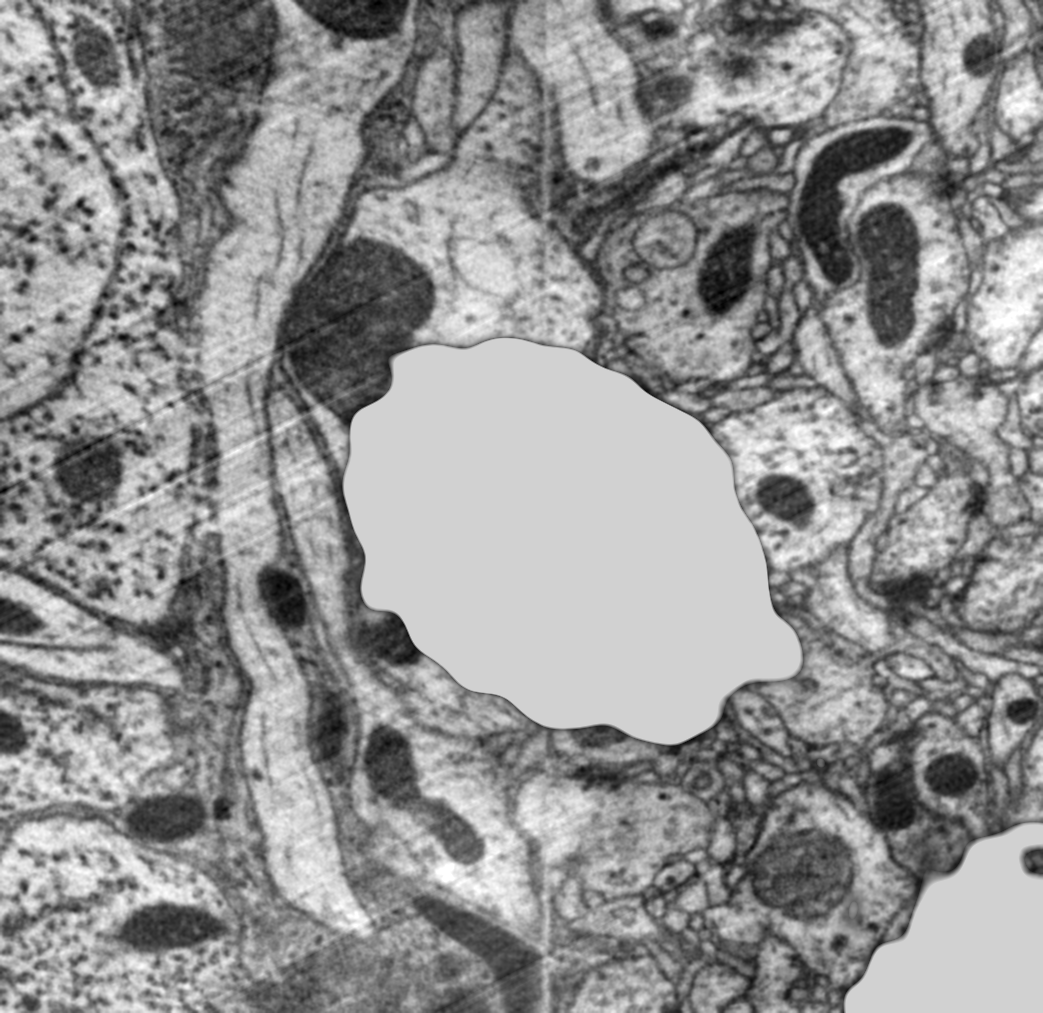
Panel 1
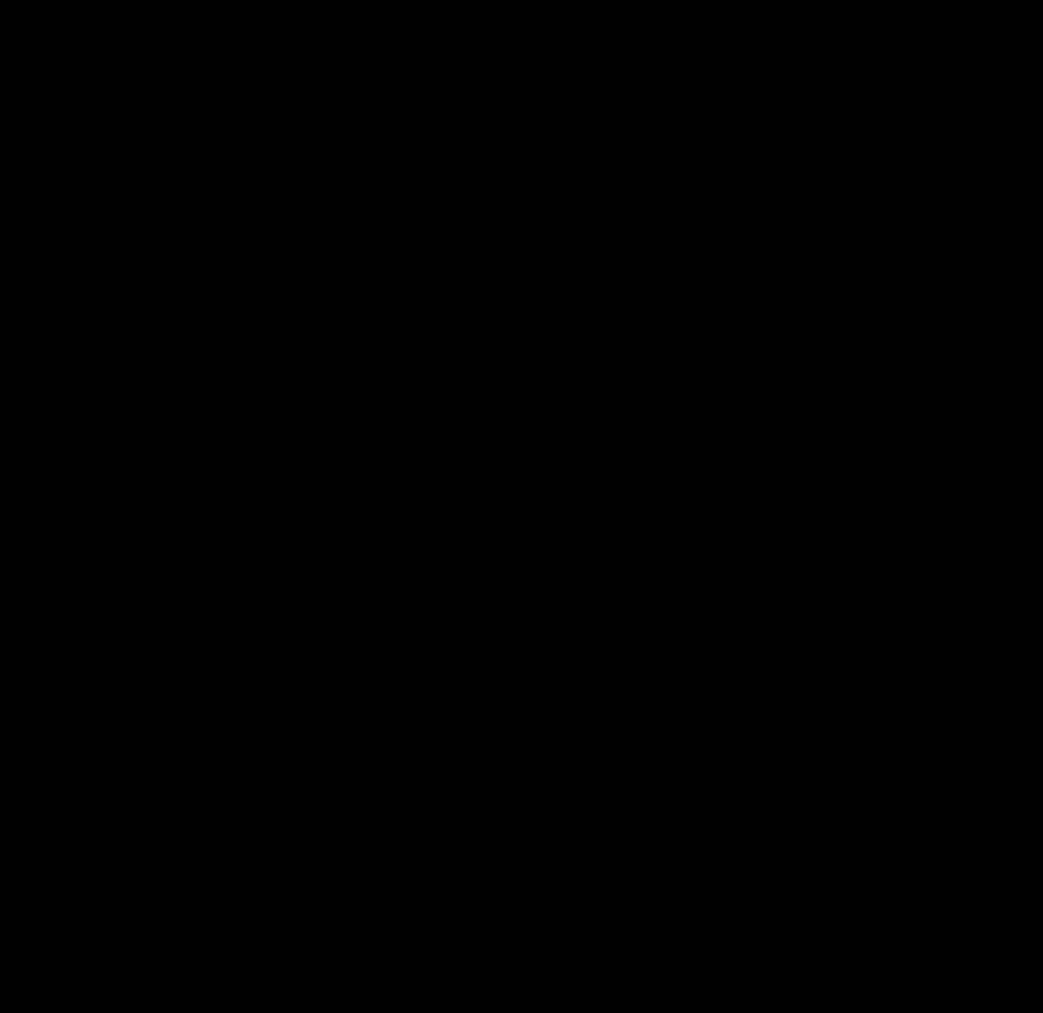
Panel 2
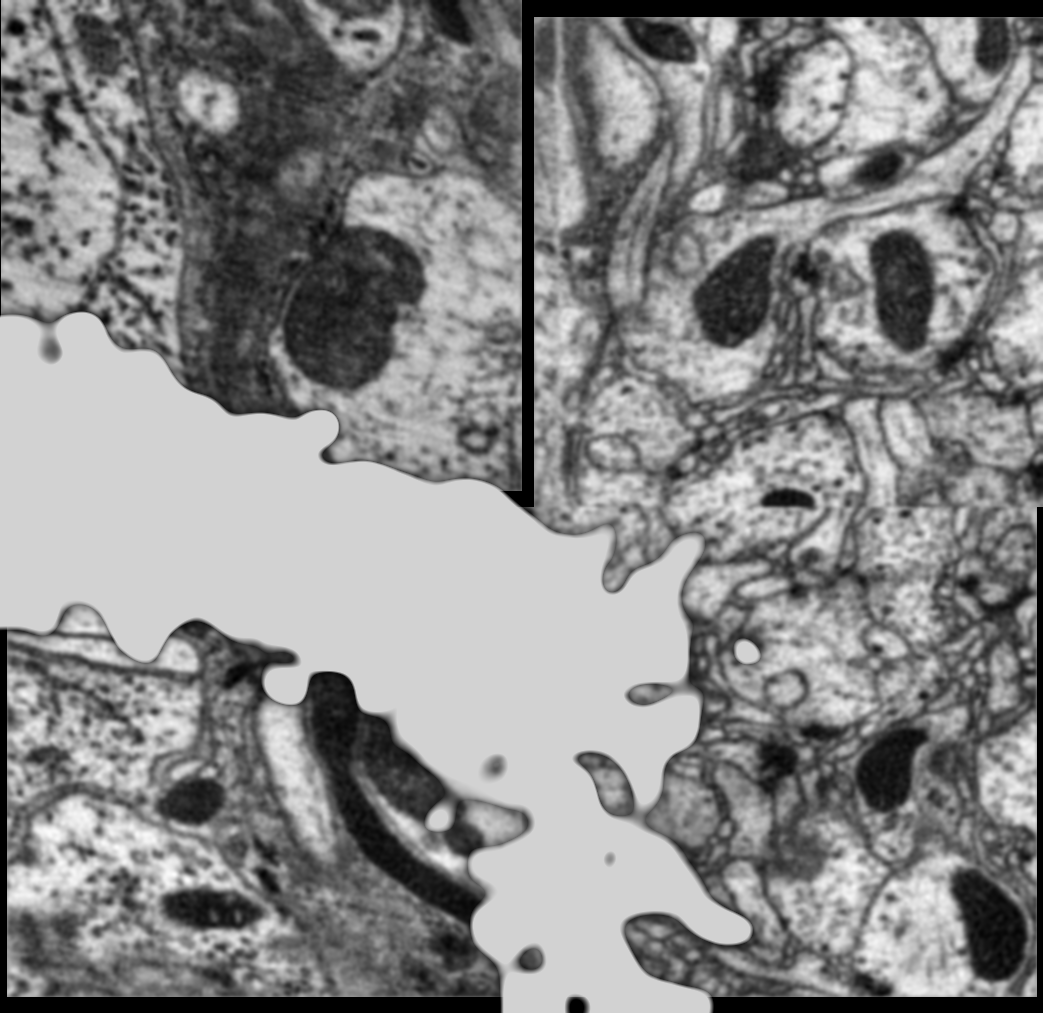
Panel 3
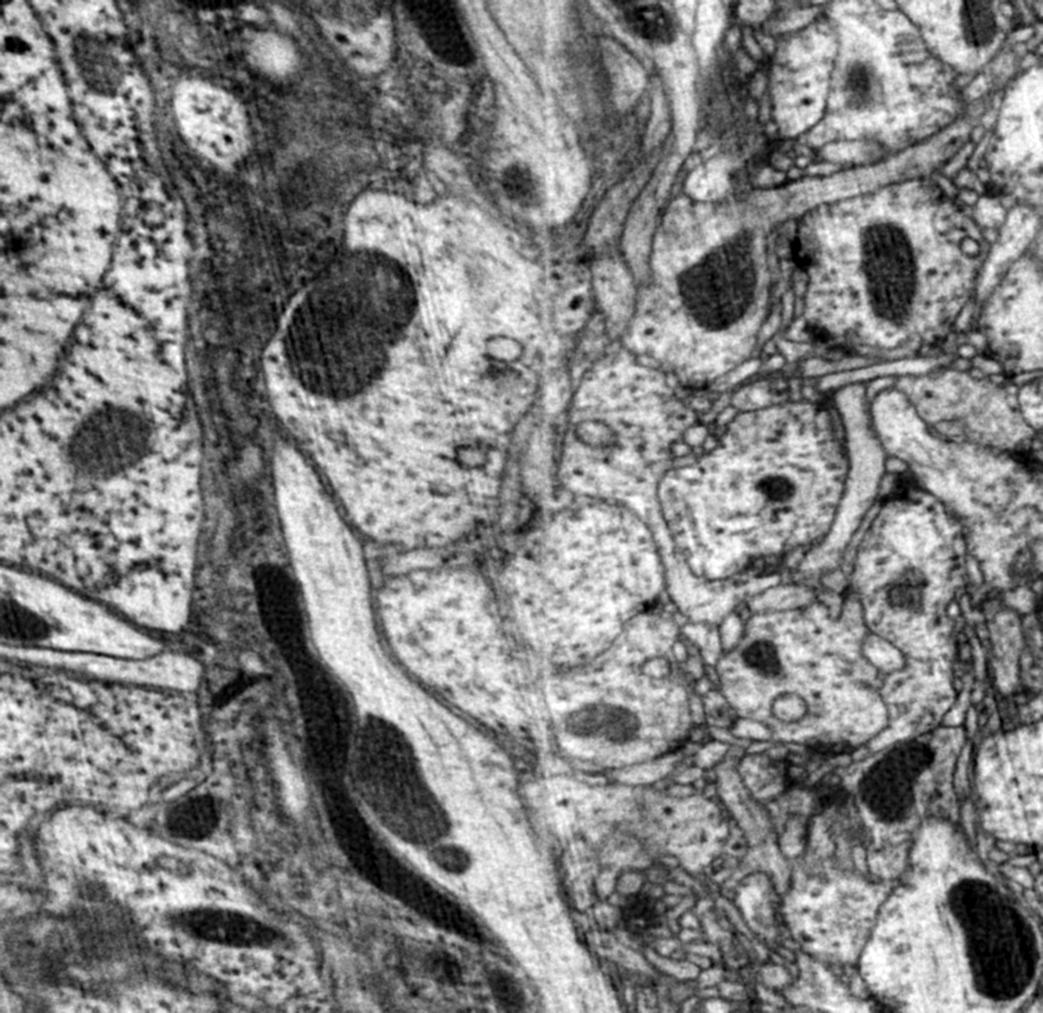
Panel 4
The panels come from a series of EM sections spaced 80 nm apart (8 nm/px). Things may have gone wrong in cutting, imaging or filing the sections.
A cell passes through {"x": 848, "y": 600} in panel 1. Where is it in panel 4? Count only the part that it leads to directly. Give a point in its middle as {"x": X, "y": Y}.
{"x": 867, "y": 456}

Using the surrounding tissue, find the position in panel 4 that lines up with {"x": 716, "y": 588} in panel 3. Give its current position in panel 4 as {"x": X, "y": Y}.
{"x": 722, "y": 604}

